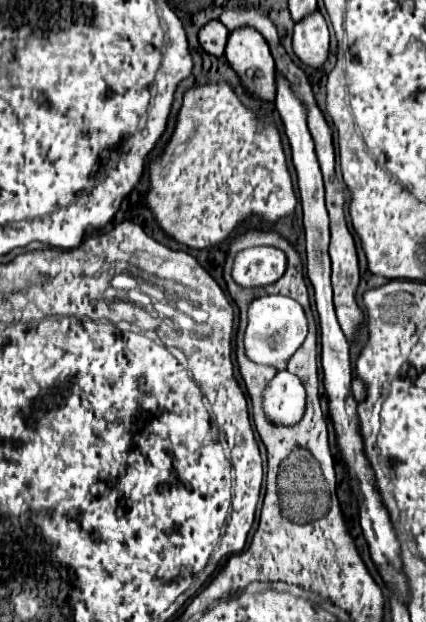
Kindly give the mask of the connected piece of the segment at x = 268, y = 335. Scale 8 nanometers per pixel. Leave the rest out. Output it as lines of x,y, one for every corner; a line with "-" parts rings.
262,296
250,304
244,346
304,342
306,332
308,322
296,300
286,296

